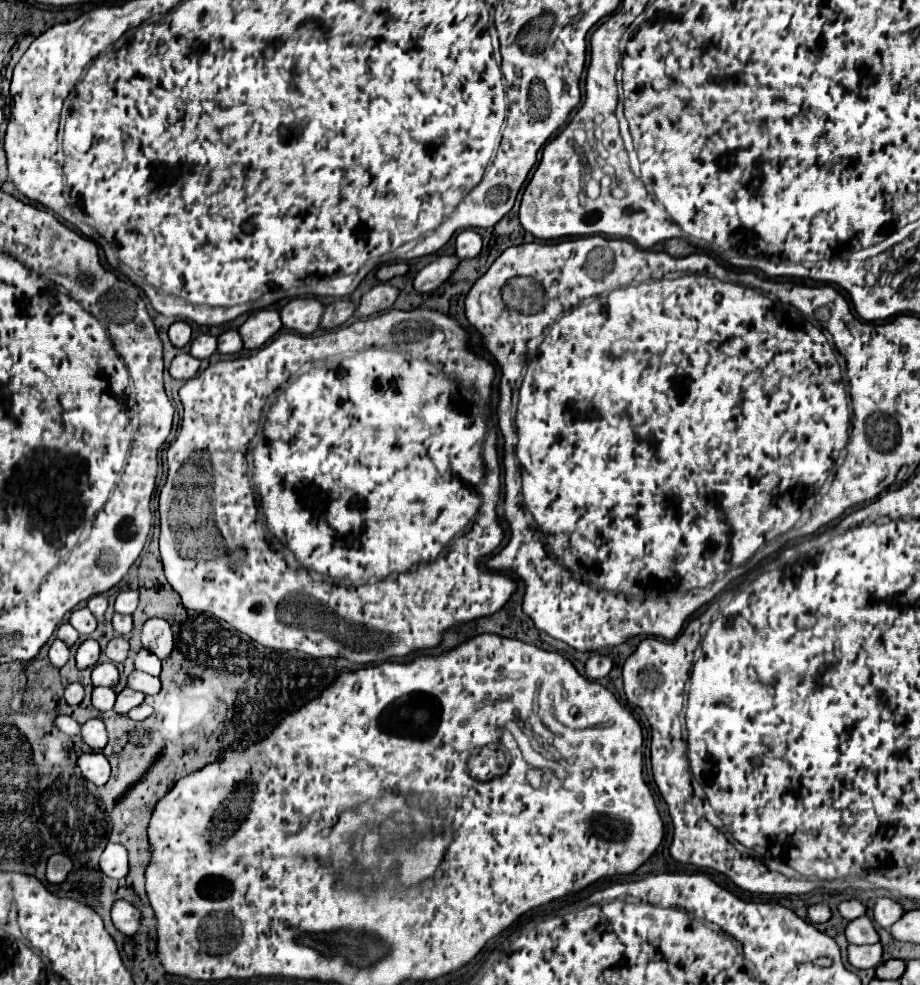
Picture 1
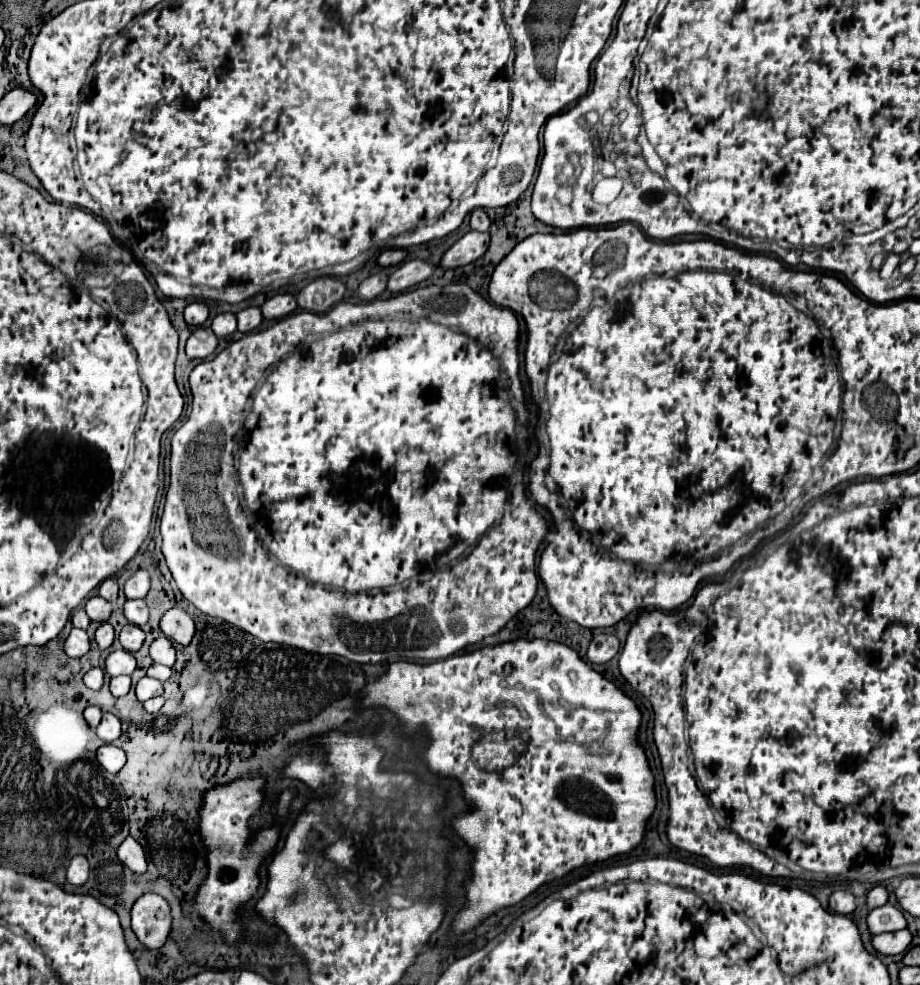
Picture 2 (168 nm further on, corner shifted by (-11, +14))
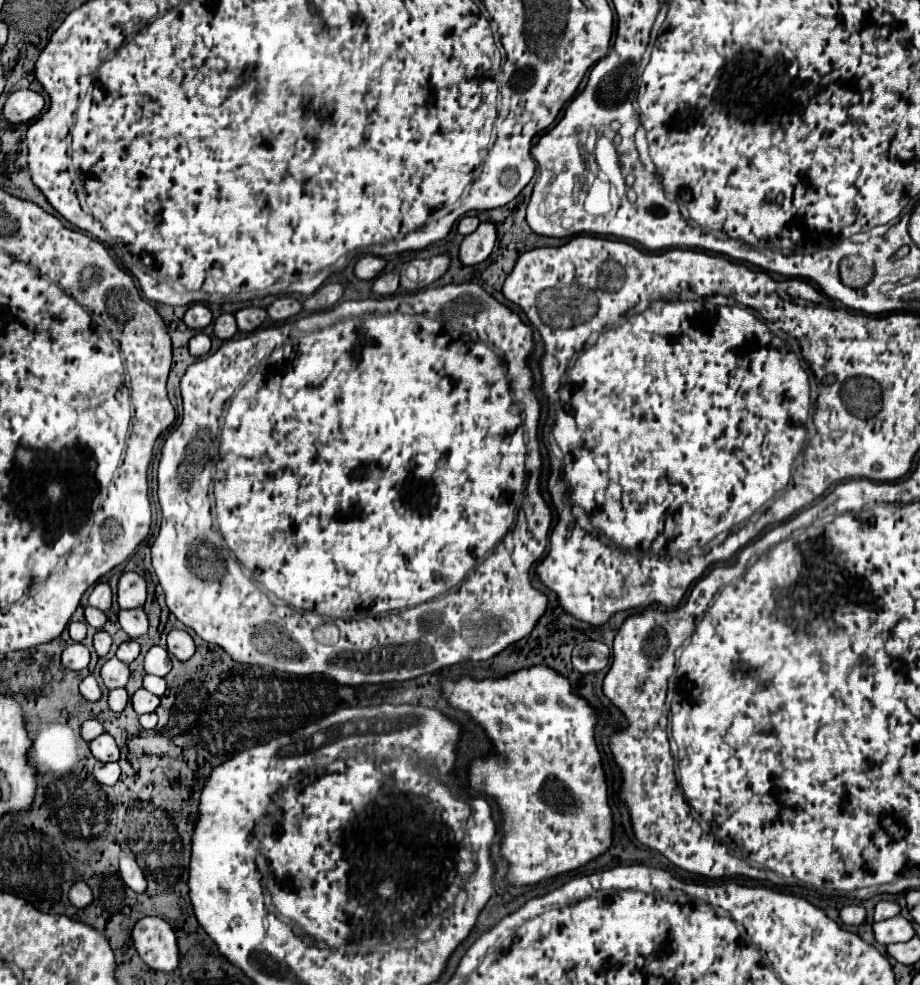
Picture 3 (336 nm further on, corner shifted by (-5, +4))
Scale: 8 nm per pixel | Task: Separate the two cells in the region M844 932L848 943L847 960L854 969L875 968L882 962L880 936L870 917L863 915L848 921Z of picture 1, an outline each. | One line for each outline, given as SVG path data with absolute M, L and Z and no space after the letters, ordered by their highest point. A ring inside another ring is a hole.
M866 915L848 921L844 932L848 944L871 945L880 943L880 936L875 931L873 920Z
M882 944L853 945L847 946L847 960L854 969L875 968L882 962Z

